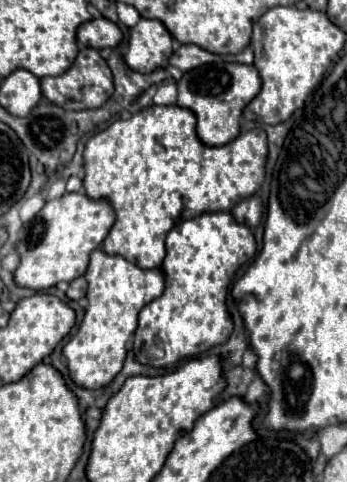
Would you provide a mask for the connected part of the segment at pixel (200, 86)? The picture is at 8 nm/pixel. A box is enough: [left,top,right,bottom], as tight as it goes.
[177,63,261,147]

